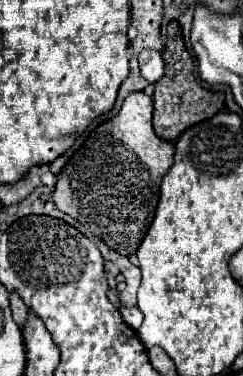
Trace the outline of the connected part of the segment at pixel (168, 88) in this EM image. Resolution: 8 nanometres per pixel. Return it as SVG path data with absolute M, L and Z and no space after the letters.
M170 24L166 28L166 48L164 48L164 76L154 84L154 132L162 140L178 140L178 136L188 130L190 126L204 122L218 114L224 106L224 94L210 92L200 88L198 76L196 76L196 64L192 56L188 54L178 24Z

